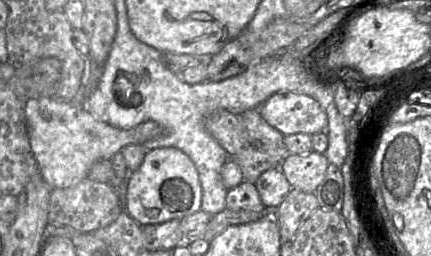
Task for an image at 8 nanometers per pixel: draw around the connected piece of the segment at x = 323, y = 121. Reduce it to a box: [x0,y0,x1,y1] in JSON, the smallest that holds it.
[258,93,327,136]

